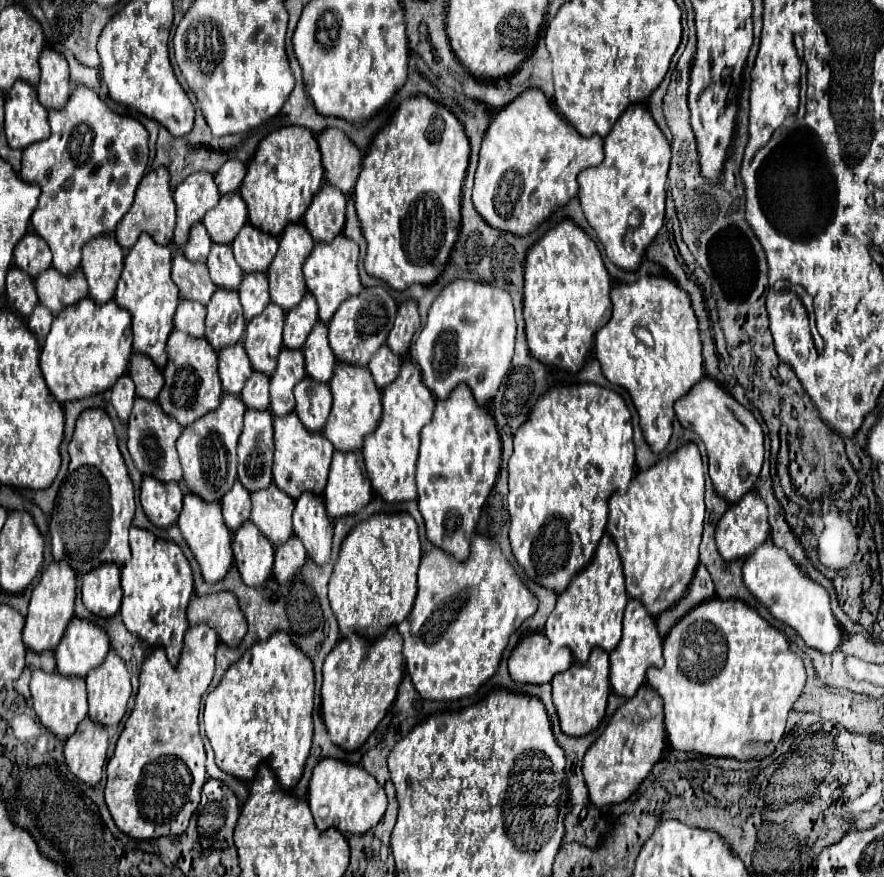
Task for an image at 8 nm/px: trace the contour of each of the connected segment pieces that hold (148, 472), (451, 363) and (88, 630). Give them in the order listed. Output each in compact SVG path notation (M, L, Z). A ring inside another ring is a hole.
M135 398L127 426L129 426L127 448L137 470L143 476L153 476L161 482L181 482L183 470L179 468L179 458L175 450L175 442L181 434L181 426L175 424L175 420L171 420L171 416L167 416L155 400L143 400L143 398Z
M453 280L431 304L427 322L417 338L415 354L425 386L437 400L445 400L447 396L451 396L455 386L463 382L471 388L477 404L487 406L495 398L503 378L511 368L511 358L515 350L515 332L517 332L515 310L511 296L505 290L475 280Z
M73 618L53 654L59 674L85 678L93 668L103 664L107 652L107 632L87 620Z

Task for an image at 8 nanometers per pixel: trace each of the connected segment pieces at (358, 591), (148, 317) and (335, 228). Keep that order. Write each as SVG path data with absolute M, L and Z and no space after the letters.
M375 514L357 524L343 540L329 580L331 610L341 634L361 634L375 640L411 612L417 596L417 570L422 559L417 524L411 514Z
M139 236L137 244L125 256L125 268L117 283L115 302L127 308L133 318L133 348L145 356L151 356L163 370L167 364L165 344L173 332L173 314L179 304L179 290L171 280L171 250L169 246L157 244L151 236Z
M325 182L313 196L303 222L315 242L331 242L345 226L345 194Z

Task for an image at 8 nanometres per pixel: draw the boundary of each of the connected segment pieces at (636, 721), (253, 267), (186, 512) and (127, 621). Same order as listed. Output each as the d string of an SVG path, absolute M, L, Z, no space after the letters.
M641 686L633 698L629 698L609 720L603 734L591 744L583 758L583 778L589 790L593 806L625 802L641 782L651 774L653 766L663 758L667 750L665 726L663 726L663 700L647 686Z
M245 224L239 236L231 244L237 264L243 272L267 272L277 252L277 238L261 232L259 228Z
M187 492L183 498L183 510L179 514L177 526L181 528L187 546L191 548L195 560L199 562L203 580L215 584L221 578L225 578L225 574L233 566L233 550L231 550L231 532L227 530L221 518L221 504L207 504L205 500L199 500L199 496Z
M131 526L129 542L133 558L121 568L123 624L129 632L137 634L149 646L163 646L169 662L177 666L183 648L183 636L189 628L185 608L193 594L191 566L175 542L161 540L147 530Z

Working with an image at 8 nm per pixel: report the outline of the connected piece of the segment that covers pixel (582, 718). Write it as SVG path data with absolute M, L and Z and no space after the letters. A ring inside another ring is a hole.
M595 648L585 666L573 664L567 672L561 672L559 676L555 676L555 680L551 680L551 684L553 684L553 702L555 702L555 708L559 714L561 730L567 736L577 736L577 738L593 732L601 724L601 720L605 716L605 708L607 708L609 654Z

